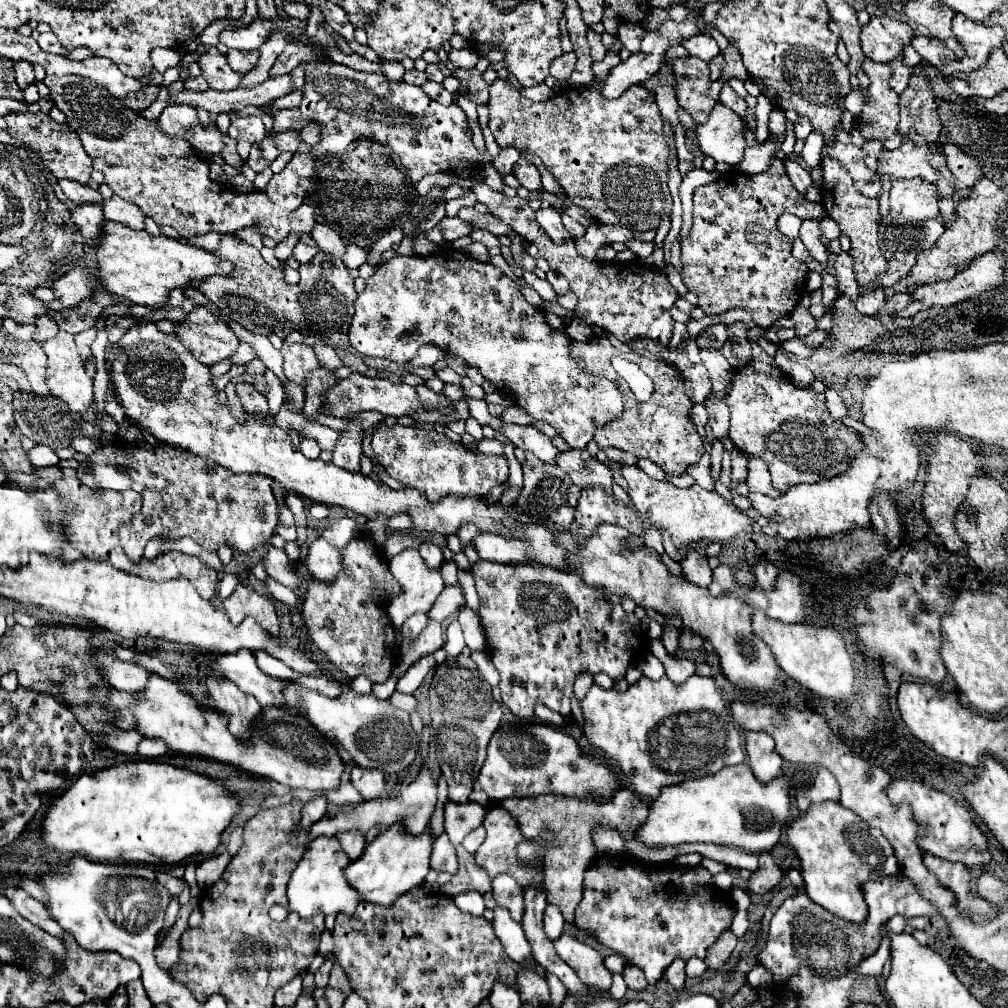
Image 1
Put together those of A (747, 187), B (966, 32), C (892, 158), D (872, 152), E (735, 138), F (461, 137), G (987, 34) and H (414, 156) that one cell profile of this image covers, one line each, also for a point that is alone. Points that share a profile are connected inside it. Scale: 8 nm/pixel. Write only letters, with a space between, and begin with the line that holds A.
A
B G
C
D
E
F H

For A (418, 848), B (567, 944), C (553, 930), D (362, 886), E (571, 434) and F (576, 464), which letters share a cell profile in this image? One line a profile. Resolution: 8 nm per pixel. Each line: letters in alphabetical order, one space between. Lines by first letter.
A D
B
C
E
F

